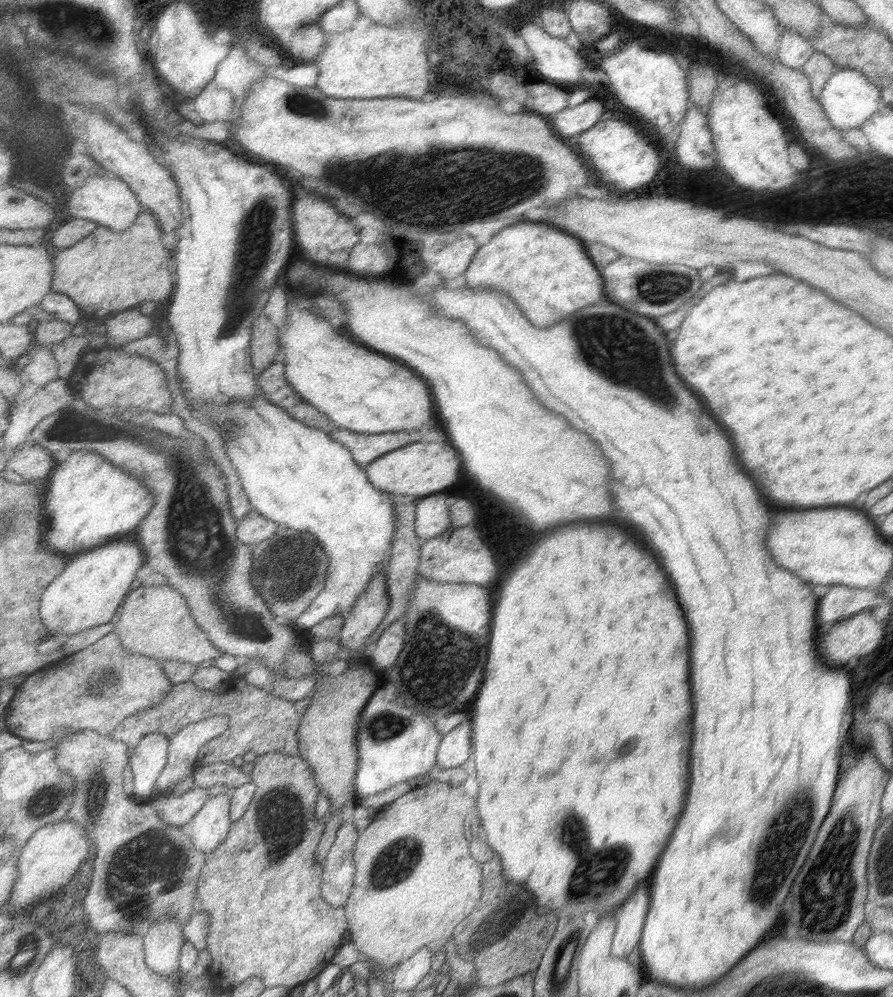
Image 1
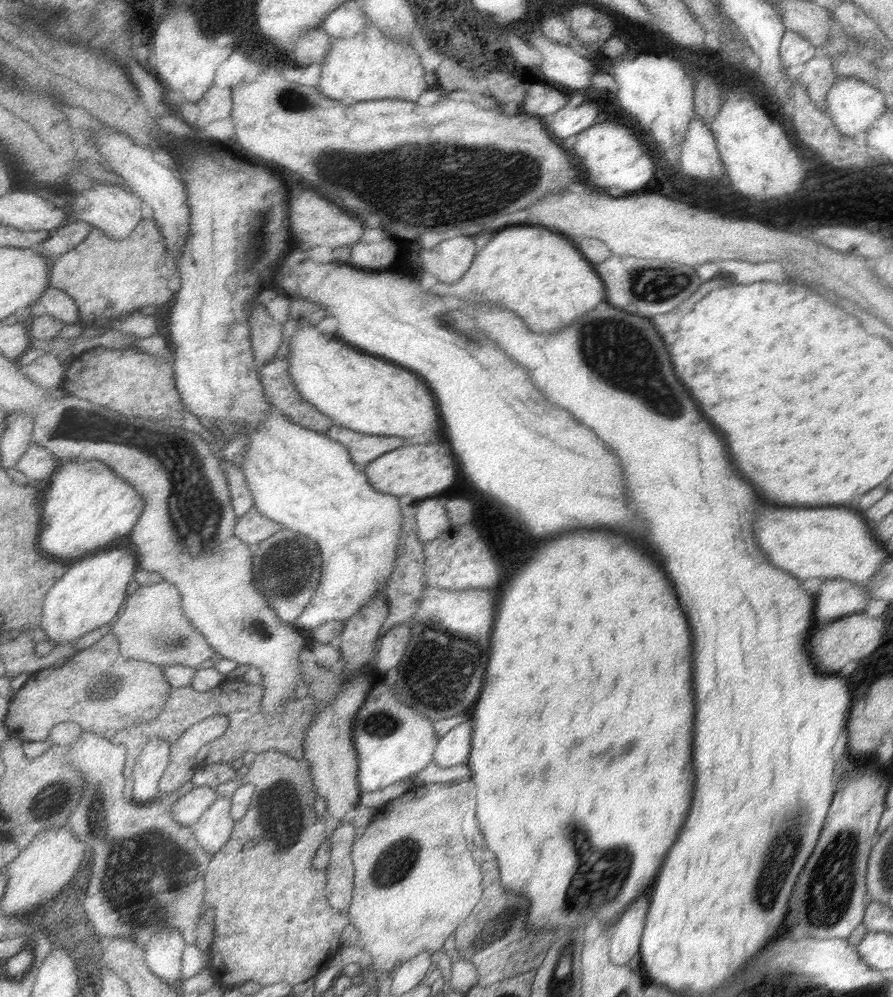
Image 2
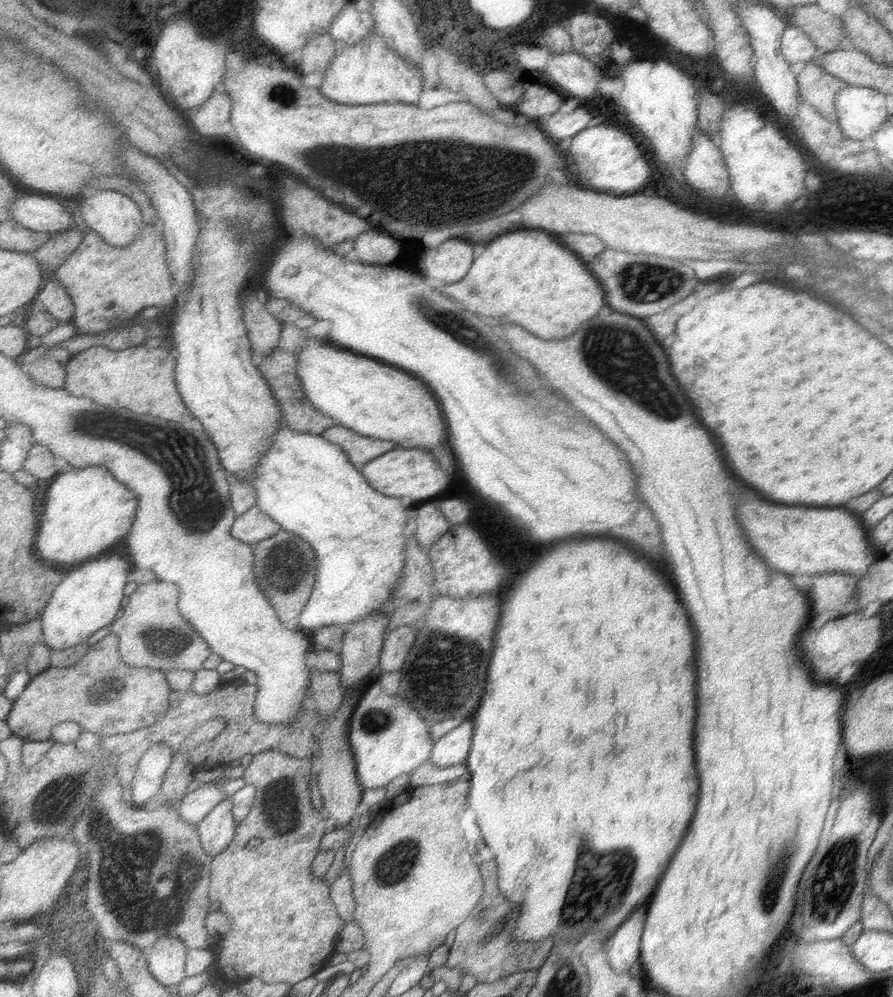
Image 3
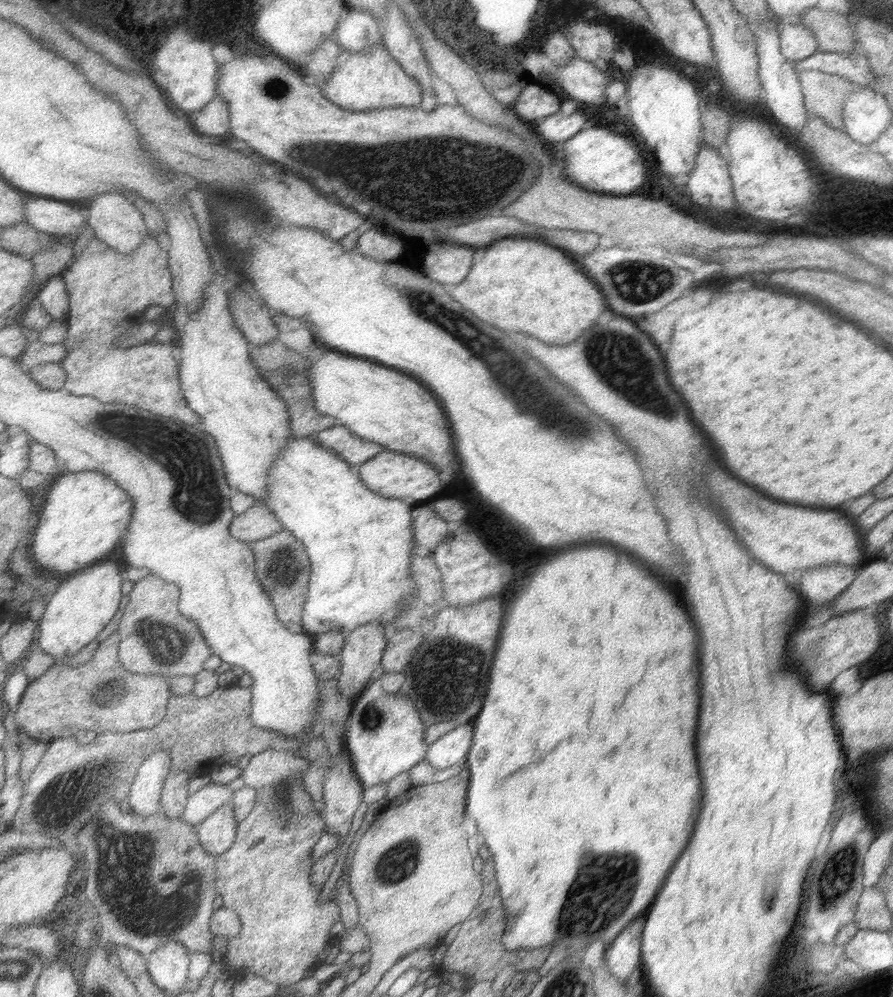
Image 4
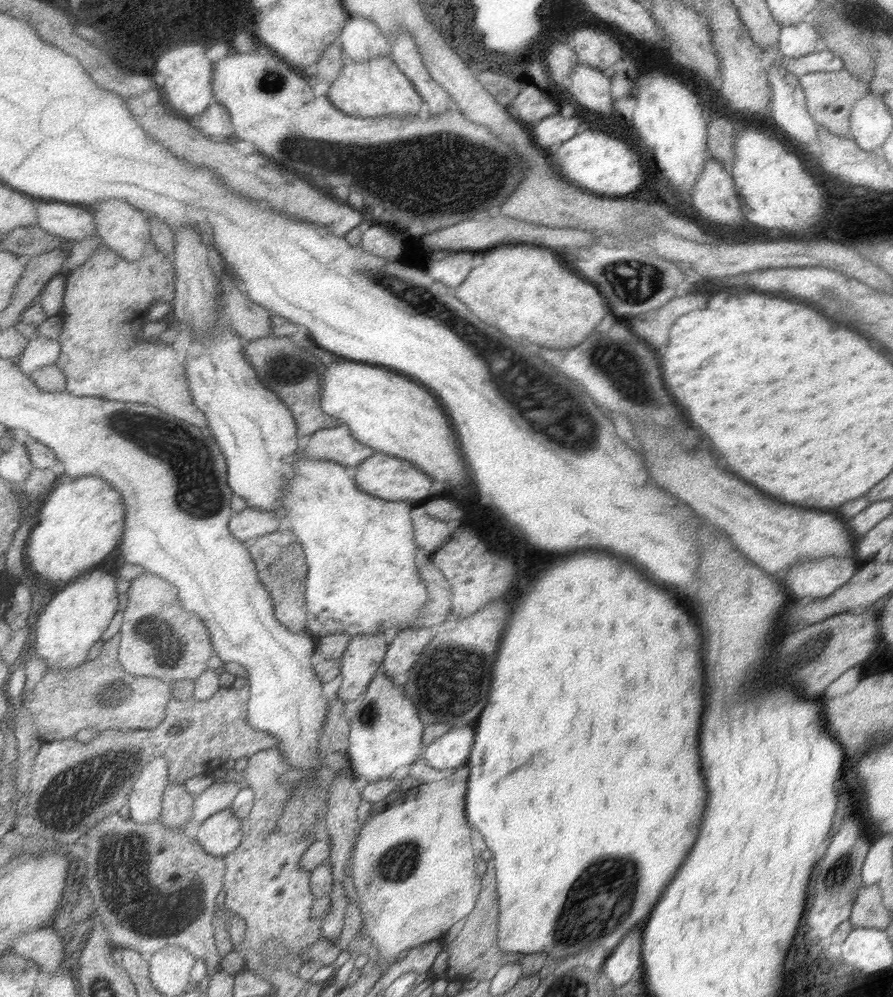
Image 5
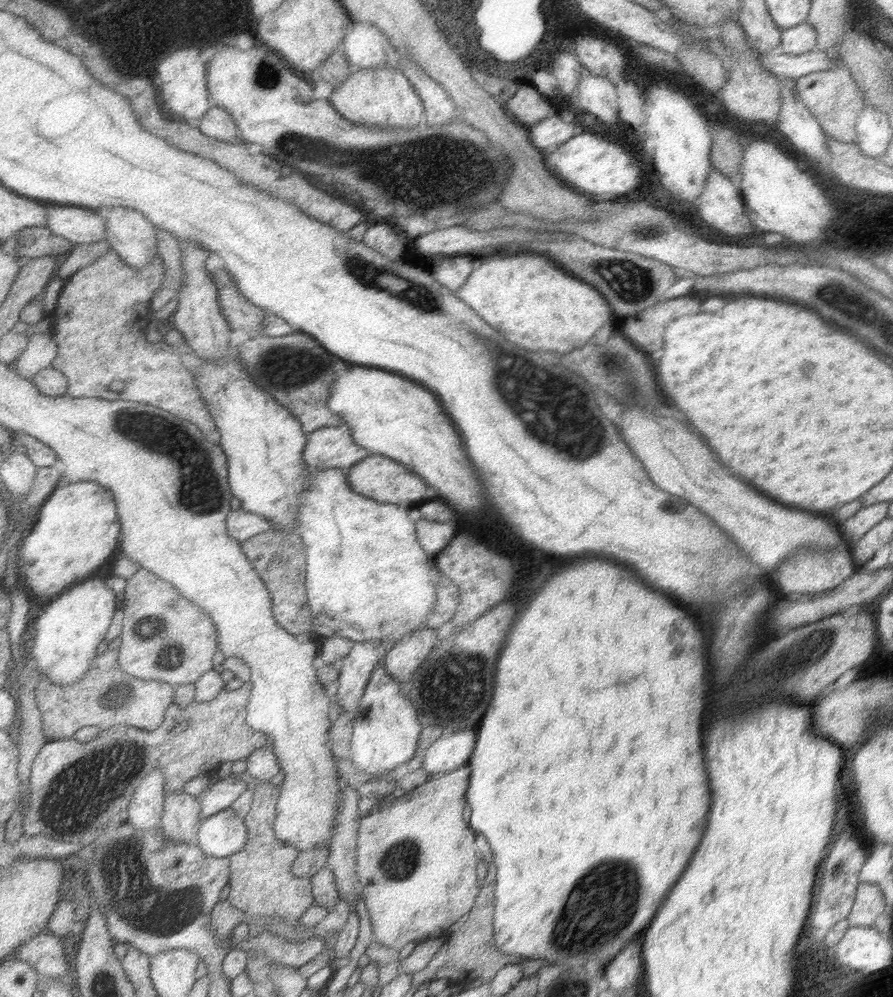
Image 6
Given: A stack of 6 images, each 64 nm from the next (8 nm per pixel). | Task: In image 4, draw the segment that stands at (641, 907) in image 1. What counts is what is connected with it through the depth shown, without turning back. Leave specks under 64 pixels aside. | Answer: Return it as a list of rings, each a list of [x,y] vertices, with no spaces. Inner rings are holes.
[[[639,916],[625,932],[617,936],[617,942],[613,942],[607,952],[605,960],[615,976],[621,980],[627,980],[635,968],[643,968],[643,940],[645,940],[645,926],[647,926],[647,916]]]

